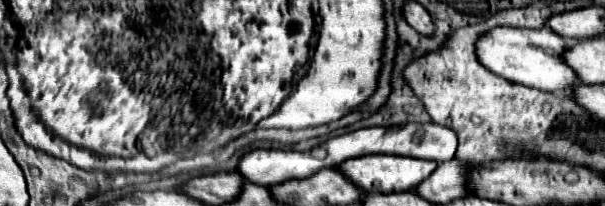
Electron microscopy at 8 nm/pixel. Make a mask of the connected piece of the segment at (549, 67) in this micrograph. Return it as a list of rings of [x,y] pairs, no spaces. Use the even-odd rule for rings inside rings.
[[[491,28],[475,42],[475,54],[477,60],[489,68],[489,72],[515,82],[525,84],[529,88],[547,90],[547,92],[565,92],[569,90],[577,76],[569,66],[563,64],[561,54],[565,50],[565,40],[561,40],[553,30],[549,28]]]

